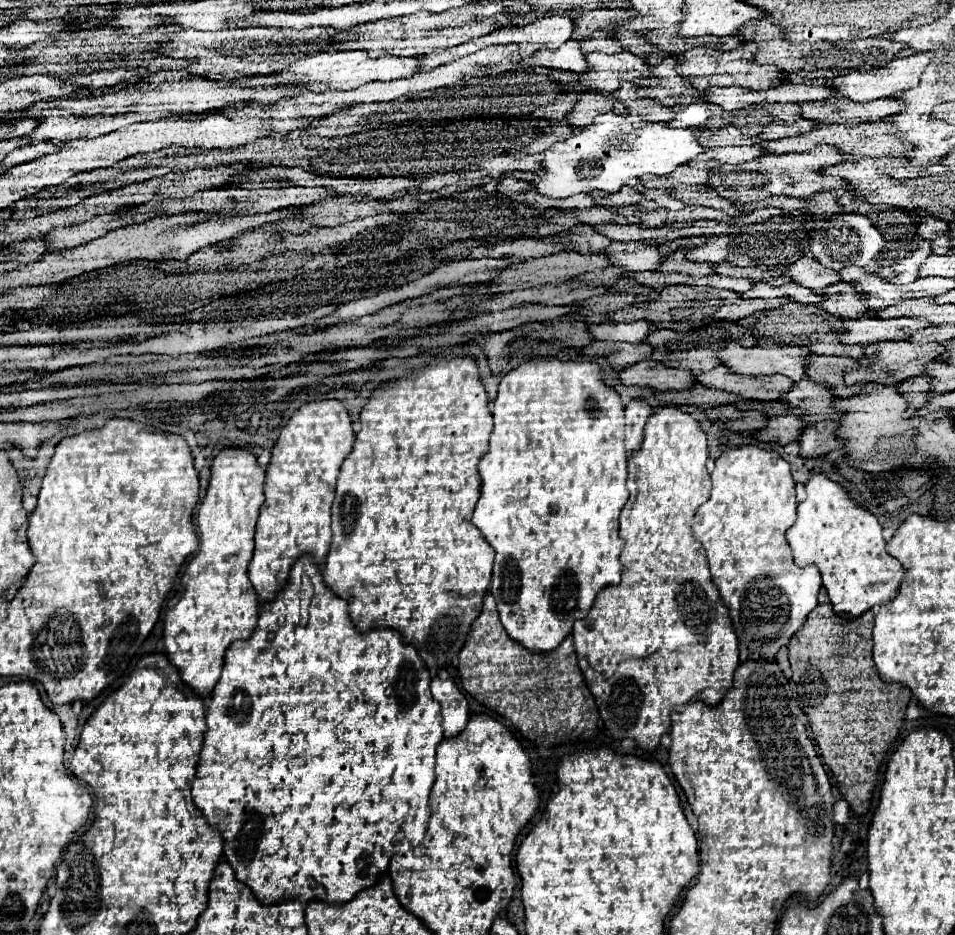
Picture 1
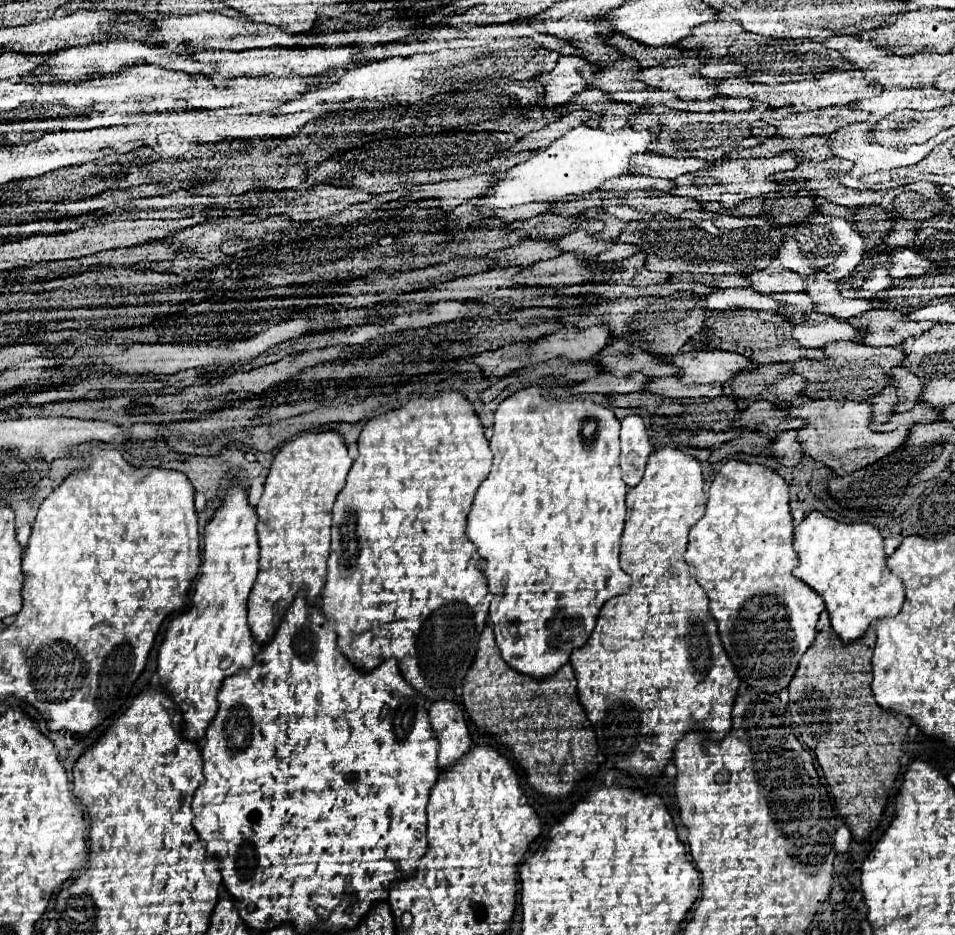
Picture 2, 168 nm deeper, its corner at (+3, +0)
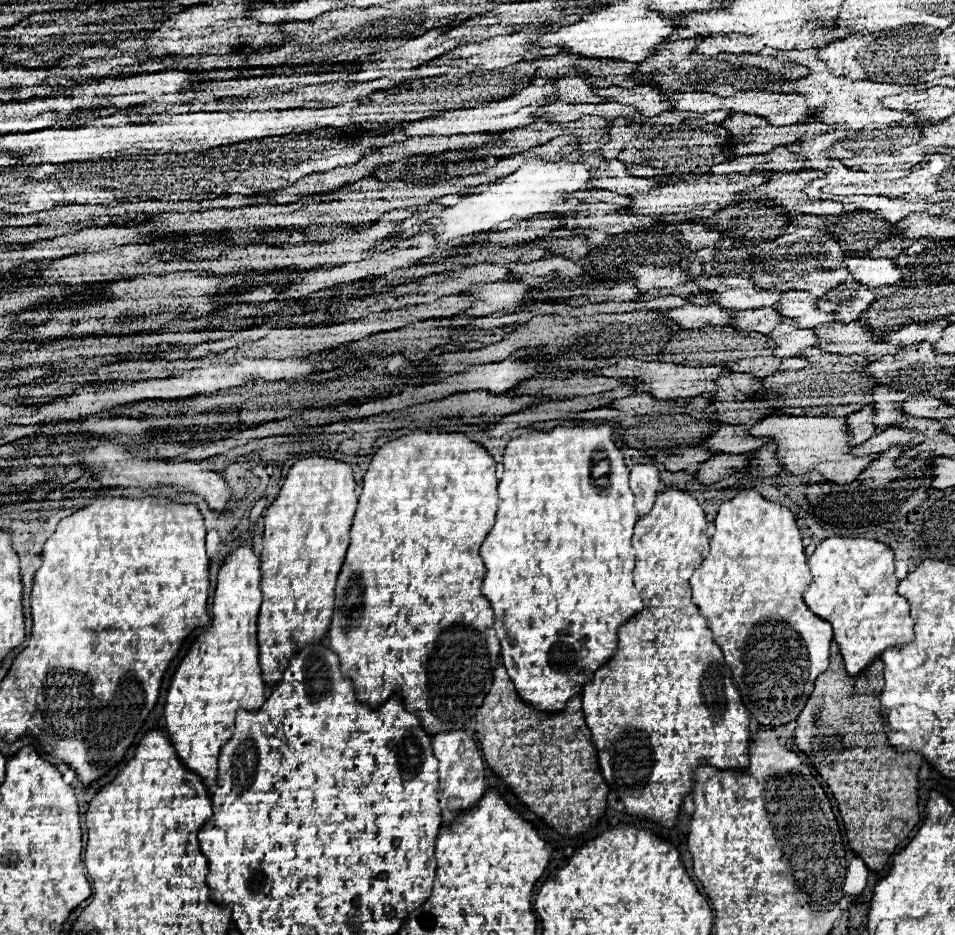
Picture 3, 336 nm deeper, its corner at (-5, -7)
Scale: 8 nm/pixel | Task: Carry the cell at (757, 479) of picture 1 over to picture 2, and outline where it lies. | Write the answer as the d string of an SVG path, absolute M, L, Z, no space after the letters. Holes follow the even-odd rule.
M731 459L727 461L715 475L713 483L711 483L711 489L709 489L709 501L707 501L707 511L705 515L693 525L693 529L689 531L689 545L687 545L687 551L685 551L685 559L687 563L691 563L695 567L695 579L697 583L701 583L701 587L707 591L707 597L709 597L709 609L711 609L711 615L715 617L717 621L717 627L719 627L719 635L721 635L721 641L723 641L723 647L729 655L729 659L733 661L737 673L741 679L745 679L751 687L757 687L761 691L767 691L767 693L779 693L783 687L789 685L795 669L797 669L797 663L801 659L801 655L805 653L805 649L813 643L815 639L815 623L819 619L819 613L825 609L823 605L823 599L815 593L815 589L811 589L807 583L799 581L797 577L793 577L793 567L797 565L797 553L793 551L791 547L793 543L793 519L791 519L791 509L789 509L789 483L771 467L765 467L761 463L745 463L745 461L739 461L739 459Z

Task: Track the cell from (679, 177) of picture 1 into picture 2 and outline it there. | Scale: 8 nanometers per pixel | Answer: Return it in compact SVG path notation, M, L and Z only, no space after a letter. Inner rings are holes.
M625 175L617 179L605 181L601 189L611 189L611 191L639 191L639 189L659 189L671 193L673 189L671 179L655 179L655 177L645 177L645 175Z

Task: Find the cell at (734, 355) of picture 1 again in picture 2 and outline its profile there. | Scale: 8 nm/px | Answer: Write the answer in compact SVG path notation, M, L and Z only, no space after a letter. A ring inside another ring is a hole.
M681 351L675 359L669 359L669 361L673 361L681 369L679 377L683 379L683 383L725 383L733 375L753 365L749 357L733 351Z

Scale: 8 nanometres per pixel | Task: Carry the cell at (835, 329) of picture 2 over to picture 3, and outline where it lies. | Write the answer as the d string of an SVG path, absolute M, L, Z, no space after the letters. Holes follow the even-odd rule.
M785 322L777 324L777 328L769 334L769 338L775 344L773 356L781 356L781 358L789 358L805 348L817 346L815 332L803 330L803 328L797 328L793 324L785 324Z

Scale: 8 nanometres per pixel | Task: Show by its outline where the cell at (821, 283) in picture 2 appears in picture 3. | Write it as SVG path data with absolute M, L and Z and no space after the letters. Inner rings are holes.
M785 292L777 302L779 316L793 320L797 328L815 328L817 324L827 324L829 316L817 312L815 298L809 292Z

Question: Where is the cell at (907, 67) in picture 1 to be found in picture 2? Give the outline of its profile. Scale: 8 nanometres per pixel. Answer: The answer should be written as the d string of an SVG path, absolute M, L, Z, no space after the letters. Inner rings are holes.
M851 69L851 71L827 71L819 79L803 79L797 83L779 83L779 85L763 85L763 83L749 83L743 77L733 77L733 79L721 79L717 81L717 91L719 95L725 97L747 97L755 99L761 103L767 103L771 107L783 107L783 105L793 105L795 113L807 111L807 109L823 109L831 105L851 105L859 99L867 99L873 95L883 93L883 85L879 83L867 83L863 69Z

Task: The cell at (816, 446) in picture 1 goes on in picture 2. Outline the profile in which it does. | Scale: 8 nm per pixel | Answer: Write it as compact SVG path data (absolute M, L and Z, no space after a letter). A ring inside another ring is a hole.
M791 429L791 431L783 431L781 435L773 435L771 451L787 467L799 465L805 457L803 451L801 451L801 443L797 439L797 433L799 433L797 429Z

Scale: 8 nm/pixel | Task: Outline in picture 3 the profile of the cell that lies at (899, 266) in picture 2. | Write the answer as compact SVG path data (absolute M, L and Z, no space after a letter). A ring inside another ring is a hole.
M845 258L843 266L849 270L851 278L863 286L877 288L877 286L891 286L899 282L903 270L895 266L889 258Z

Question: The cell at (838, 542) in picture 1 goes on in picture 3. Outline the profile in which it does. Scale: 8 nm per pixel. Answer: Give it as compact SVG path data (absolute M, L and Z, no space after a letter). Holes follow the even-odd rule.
M833 536L817 546L815 554L809 558L809 568L813 584L805 590L803 600L815 616L831 624L849 676L859 676L867 666L881 658L887 648L901 648L913 640L913 618L909 616L909 602L903 596L897 596L899 580L895 576L895 558L885 544L867 538Z

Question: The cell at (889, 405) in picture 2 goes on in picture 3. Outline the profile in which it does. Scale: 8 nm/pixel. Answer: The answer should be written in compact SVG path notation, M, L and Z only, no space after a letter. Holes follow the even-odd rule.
M865 406L861 408L857 414L851 414L847 420L847 426L851 430L851 438L849 438L849 446L857 446L863 444L867 438L871 438L875 434L875 424L873 420L873 408Z

